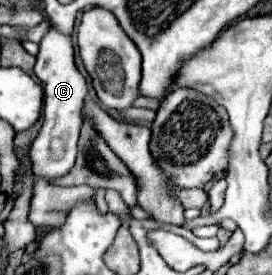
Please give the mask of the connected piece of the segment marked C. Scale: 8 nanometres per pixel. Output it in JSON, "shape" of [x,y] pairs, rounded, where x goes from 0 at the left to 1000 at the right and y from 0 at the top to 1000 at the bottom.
{"shape":[[[180,102],[180,116],[158,131],[143,160],[143,196],[129,225],[129,276],[143,284],[158,320],[158,458],[136,480],[107,560],[121,589],[121,633],[136,647],[165,647],[173,662],[239,640],[276,596],[290,458],[298,458],[298,393],[313,371],[320,320],[313,320],[305,269],[276,240],[268,196],[276,182],[261,138]]]}

